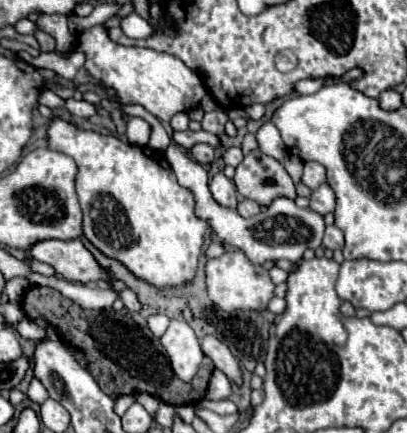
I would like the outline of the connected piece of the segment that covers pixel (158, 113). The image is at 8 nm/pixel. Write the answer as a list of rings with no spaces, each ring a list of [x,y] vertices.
[[[101,25],[79,33],[77,49],[87,55],[85,69],[91,77],[95,77],[103,87],[113,87],[123,103],[139,103],[163,123],[167,123],[175,113],[189,111],[199,105],[207,93],[203,79],[181,59],[151,49],[117,45],[107,37],[107,31]]]

